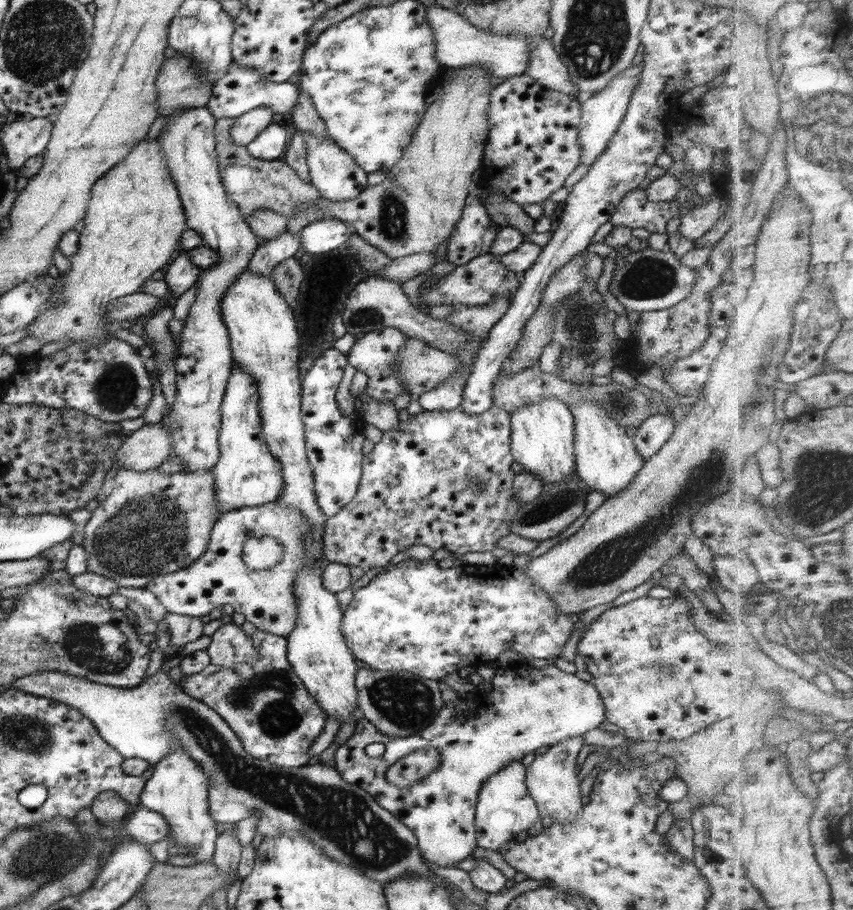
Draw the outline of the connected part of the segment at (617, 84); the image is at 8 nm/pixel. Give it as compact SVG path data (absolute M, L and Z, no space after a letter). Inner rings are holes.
M642 64L632 65L630 68L626 68L624 72L620 72L618 76L612 78L604 88L585 96L580 99L582 119L578 126L579 131L579 148L581 150L580 165L590 167L602 152L605 152L608 144L611 142L612 136L615 136L620 123L626 114L630 97L638 81L640 81L640 71L642 71Z

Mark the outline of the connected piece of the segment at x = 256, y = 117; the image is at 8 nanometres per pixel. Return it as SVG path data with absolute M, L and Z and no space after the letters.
M268 106L254 108L236 118L234 125L229 128L229 138L233 144L246 147L253 142L270 123L276 112Z

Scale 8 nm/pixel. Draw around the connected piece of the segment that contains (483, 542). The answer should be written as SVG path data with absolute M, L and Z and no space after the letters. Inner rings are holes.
M492 406L490 410L480 415L468 415L462 410L455 409L443 412L424 411L418 416L409 416L407 421L398 420L398 426L392 428L390 432L382 432L380 442L374 445L372 452L364 456L362 461L362 474L358 485L358 491L354 499L333 517L326 519L324 524L324 534L322 534L322 553L324 559L329 563L334 562L346 566L360 566L364 572L370 568L386 566L400 552L408 550L414 545L426 545L434 550L443 548L456 554L466 554L466 552L490 552L498 546L498 539L508 535L510 532L510 521L516 515L516 511L522 507L522 502L514 498L512 481L516 474L511 466L514 458L511 453L511 418L500 408Z

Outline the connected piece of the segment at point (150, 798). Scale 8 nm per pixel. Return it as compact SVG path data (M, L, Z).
M183 749L160 760L152 769L152 777L142 788L139 805L148 810L154 810L166 818L166 822L172 828L167 836L172 842L171 846L188 848L186 856L192 856L196 864L210 862L219 833L208 808L208 787L210 786L208 786L206 774L200 770L198 762L194 762Z

